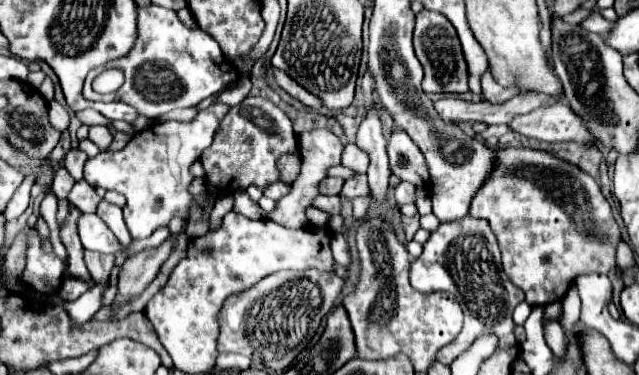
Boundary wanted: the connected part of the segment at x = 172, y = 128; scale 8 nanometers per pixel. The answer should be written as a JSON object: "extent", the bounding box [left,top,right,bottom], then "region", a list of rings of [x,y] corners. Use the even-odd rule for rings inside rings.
{"extent":[83,105,227,239],"region":[[[211,105],[199,111],[197,117],[189,123],[167,121],[161,125],[153,125],[133,135],[125,149],[103,151],[97,157],[87,159],[83,179],[91,187],[113,189],[125,195],[127,205],[123,209],[123,215],[127,229],[131,229],[131,237],[147,239],[157,227],[167,225],[173,215],[187,217],[187,205],[193,199],[187,191],[193,179],[193,175],[189,173],[189,165],[199,159],[199,153],[207,149],[207,145],[211,145],[213,133],[227,111],[227,105]]]}

